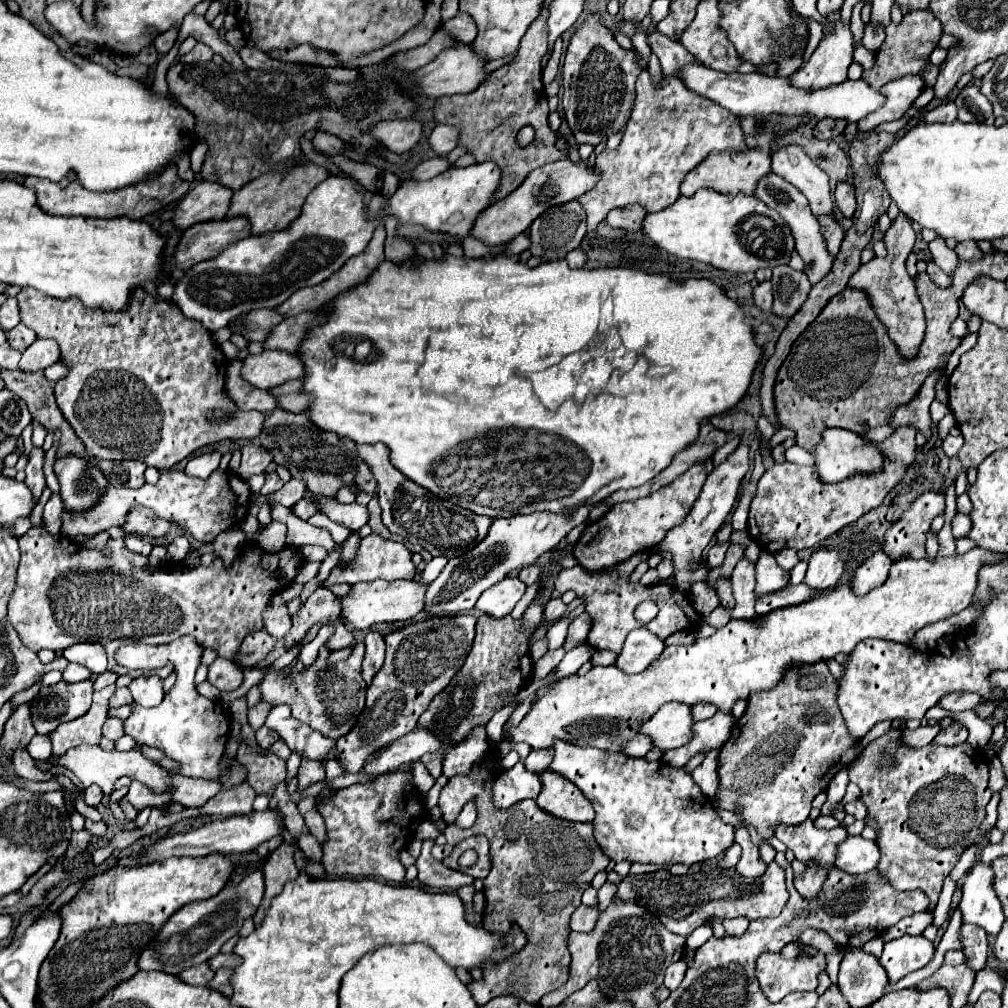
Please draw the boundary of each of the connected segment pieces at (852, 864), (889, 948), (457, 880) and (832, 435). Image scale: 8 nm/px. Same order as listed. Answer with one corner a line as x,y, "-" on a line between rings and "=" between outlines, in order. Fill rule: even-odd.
849,836
839,844
835,866
849,874
865,874
879,864
881,850
875,840
865,840
861,836
=
905,934
901,938
885,942
879,962
883,964
889,976
889,984
895,984
909,972
915,972
927,966
929,960
933,958
933,952
935,952
933,942
925,940
923,936
=
425,838
419,858
416,860
416,867
419,870
417,878
419,878
419,882
423,886
437,888
437,890
453,890
455,892
459,886
473,884
471,876
467,876
463,872
457,872
457,870
451,870
443,862
433,858
431,856
433,846
435,846
435,840
=
827,428
823,432
823,440
817,444
813,454
819,478
823,482
843,482
855,474
877,474
879,470
883,470
883,452
877,448
877,444
849,430

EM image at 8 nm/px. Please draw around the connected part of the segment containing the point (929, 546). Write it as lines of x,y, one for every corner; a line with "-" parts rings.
929,530
926,541
926,557
928,560
934,560
939,549
938,538
936,534

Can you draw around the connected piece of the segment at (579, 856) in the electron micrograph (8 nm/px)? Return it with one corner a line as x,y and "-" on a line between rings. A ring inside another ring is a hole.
491,746
485,754
487,758
473,764
469,774
449,778
447,786
441,790
439,808
443,812
443,820
447,822
443,834
451,846
467,836
483,834
489,838
493,862
489,876
483,880
483,892
487,898
483,924
487,924
493,932
507,932
507,928
517,922
523,932
527,932
527,946
523,952
509,956
503,964
487,964
483,978
469,984
469,992
479,1006
505,994
523,998
529,1004
539,1004
545,994
557,990
569,978
569,918
581,904
581,894
591,886
593,876
609,864
609,856
605,856
595,842
591,822
579,824
561,820
545,810
539,810
535,800
521,800
507,810
495,808
491,790
499,754
495,746
-
471,800
475,800
477,806
477,820
469,830
459,830
455,820
461,808

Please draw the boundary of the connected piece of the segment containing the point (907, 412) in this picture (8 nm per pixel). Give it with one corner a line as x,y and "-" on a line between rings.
929,376
927,384
923,384
921,394
917,398
913,398
907,406
903,406
901,410
893,412
891,418
891,426
899,428
899,426
907,426
913,424
929,442
923,446
924,451
928,451
935,446
935,442
931,440
933,430
931,430
931,416
929,416
929,404
935,398
935,382
939,380
939,376

